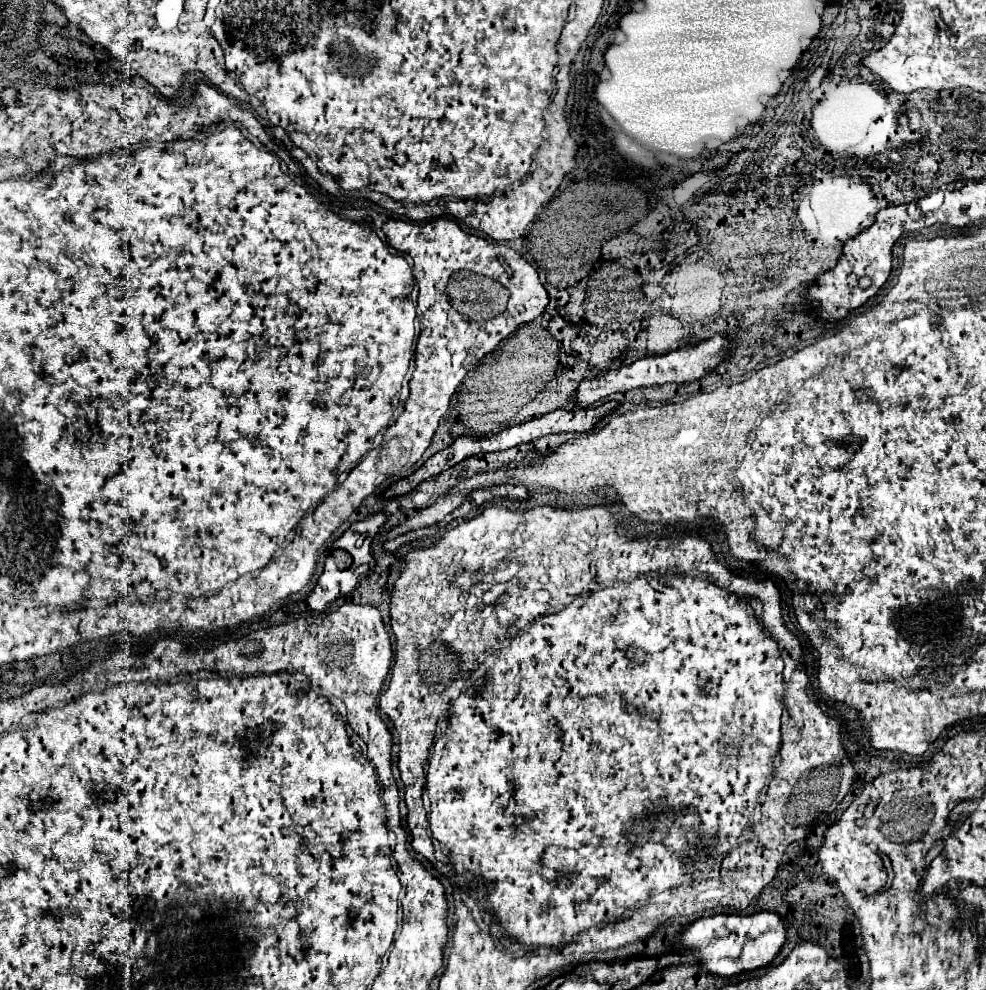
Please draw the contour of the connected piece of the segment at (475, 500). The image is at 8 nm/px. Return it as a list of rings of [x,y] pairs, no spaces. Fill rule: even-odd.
[[[480,488],[480,490],[474,490],[472,494],[470,494],[470,500],[472,500],[472,504],[476,504],[476,506],[482,506],[482,504],[486,504],[486,502],[492,502],[496,498],[496,488]]]

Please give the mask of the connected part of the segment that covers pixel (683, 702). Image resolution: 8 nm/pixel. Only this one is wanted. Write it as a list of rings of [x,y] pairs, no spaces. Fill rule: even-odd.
[[[490,506],[490,508],[486,508],[486,510],[484,510],[484,512],[482,512],[482,514],[480,514],[480,516],[476,516],[476,518],[472,518],[472,520],[468,520],[468,522],[460,522],[460,524],[456,524],[456,526],[454,526],[454,528],[452,528],[452,530],[448,530],[448,532],[446,532],[446,534],[444,534],[444,538],[442,538],[442,540],[438,540],[438,542],[436,542],[436,544],[432,544],[432,546],[430,546],[430,548],[414,548],[414,550],[412,550],[412,552],[410,552],[410,554],[408,554],[408,556],[406,556],[406,568],[404,568],[404,570],[402,570],[402,574],[400,574],[400,576],[398,576],[398,580],[396,580],[396,584],[394,584],[394,594],[392,594],[392,604],[390,604],[390,624],[392,624],[392,630],[394,630],[394,636],[396,636],[396,658],[394,658],[394,668],[392,668],[392,676],[390,676],[390,684],[388,684],[388,688],[386,688],[386,692],[384,692],[384,694],[382,694],[382,696],[380,696],[380,708],[382,708],[382,712],[384,712],[384,714],[388,714],[388,718],[390,718],[390,720],[392,720],[392,724],[394,724],[394,728],[396,728],[396,732],[398,732],[398,738],[400,738],[400,745],[399,745],[399,753],[398,753],[398,758],[399,758],[399,759],[398,759],[398,769],[399,769],[399,772],[400,772],[400,778],[401,778],[401,779],[402,779],[402,782],[404,782],[404,786],[406,786],[406,792],[404,792],[404,798],[406,798],[406,806],[408,806],[408,828],[410,828],[410,832],[412,832],[412,842],[410,842],[410,844],[412,844],[412,848],[414,848],[414,850],[416,850],[416,852],[420,852],[420,854],[422,854],[422,856],[424,856],[424,858],[428,858],[428,860],[430,860],[430,862],[432,862],[432,864],[438,864],[438,862],[440,862],[440,860],[436,860],[436,856],[434,856],[434,846],[432,846],[432,839],[435,839],[435,838],[436,838],[436,840],[438,840],[438,842],[440,842],[440,846],[442,846],[442,852],[444,852],[444,854],[446,854],[446,858],[448,858],[448,860],[450,860],[450,862],[452,862],[452,868],[454,868],[454,872],[456,872],[456,876],[458,876],[458,880],[460,880],[460,884],[468,884],[468,888],[470,888],[470,894],[468,894],[468,896],[470,896],[470,898],[472,898],[472,900],[474,900],[474,902],[476,902],[476,906],[478,906],[478,908],[480,908],[480,912],[482,912],[482,918],[484,918],[484,922],[486,922],[486,924],[488,924],[488,926],[490,926],[490,932],[492,932],[492,936],[494,936],[494,938],[496,938],[496,940],[498,940],[498,942],[500,942],[500,944],[502,944],[502,946],[504,946],[504,948],[508,948],[508,950],[512,950],[512,956],[514,956],[514,958],[516,958],[516,956],[524,956],[524,954],[526,954],[526,953],[527,953],[527,952],[532,952],[532,950],[534,950],[534,952],[536,952],[536,953],[537,953],[537,952],[538,952],[538,950],[539,950],[539,948],[543,948],[543,947],[546,947],[546,946],[552,946],[552,944],[558,944],[558,942],[568,942],[568,940],[572,940],[572,938],[574,938],[574,936],[576,936],[576,934],[578,934],[578,932],[580,932],[580,930],[584,930],[584,931],[583,931],[583,932],[581,932],[581,933],[579,933],[579,934],[578,934],[578,936],[577,936],[577,940],[576,940],[576,942],[577,942],[577,943],[576,943],[576,944],[579,944],[579,945],[582,945],[582,948],[583,948],[583,949],[582,949],[582,951],[583,951],[583,954],[588,954],[588,953],[591,953],[591,952],[605,952],[605,951],[607,951],[607,950],[610,950],[610,949],[618,949],[618,948],[620,948],[620,947],[623,947],[623,946],[624,946],[624,945],[626,945],[626,944],[629,944],[629,943],[632,943],[632,942],[635,942],[635,941],[639,941],[639,940],[644,940],[644,939],[646,939],[646,938],[648,938],[648,937],[649,937],[649,936],[651,936],[651,935],[652,935],[652,934],[653,934],[653,933],[654,933],[654,932],[655,932],[655,931],[656,931],[656,929],[657,929],[657,928],[658,928],[658,927],[659,927],[659,926],[661,926],[661,925],[664,925],[664,924],[670,924],[670,923],[671,923],[671,922],[672,922],[672,919],[674,919],[674,917],[675,917],[675,916],[676,916],[676,918],[678,918],[678,917],[680,917],[680,916],[681,916],[681,917],[682,917],[682,916],[689,916],[689,915],[693,915],[693,914],[702,914],[702,912],[704,912],[704,910],[708,910],[708,908],[716,908],[716,906],[728,906],[728,908],[746,908],[746,906],[748,906],[748,904],[750,904],[750,902],[752,902],[752,898],[756,898],[756,896],[758,896],[758,894],[760,894],[760,890],[762,890],[762,888],[764,888],[764,886],[766,886],[766,884],[770,884],[770,882],[772,882],[772,878],[774,878],[774,874],[776,874],[776,868],[778,868],[778,864],[780,864],[780,860],[782,860],[782,854],[784,854],[784,850],[786,850],[786,846],[788,846],[788,844],[790,844],[790,842],[794,842],[794,840],[800,840],[800,838],[804,838],[804,836],[806,836],[806,830],[798,830],[798,828],[810,828],[810,826],[814,826],[814,822],[816,822],[816,820],[818,820],[818,818],[820,818],[820,814],[826,814],[826,808],[830,808],[830,804],[836,804],[836,806],[838,806],[838,804],[840,804],[840,802],[842,802],[842,800],[838,800],[838,792],[842,792],[842,798],[844,798],[844,796],[846,796],[846,794],[848,794],[848,790],[850,790],[850,784],[852,784],[852,780],[854,780],[854,768],[852,768],[852,764],[850,764],[850,760],[848,760],[848,756],[846,756],[846,752],[844,752],[844,748],[842,748],[842,742],[840,742],[840,724],[838,724],[838,722],[836,722],[836,720],[830,720],[830,718],[828,718],[828,716],[826,716],[826,714],[824,714],[824,712],[822,712],[822,710],[820,710],[820,708],[818,708],[818,706],[816,706],[816,704],[814,704],[814,702],[810,702],[810,700],[808,700],[808,698],[806,698],[806,692],[804,692],[804,690],[806,690],[806,682],[808,682],[808,680],[806,680],[806,674],[804,674],[804,672],[802,672],[802,668],[796,668],[796,670],[794,670],[794,672],[792,672],[792,676],[790,676],[790,680],[788,680],[788,682],[782,682],[782,668],[784,668],[784,662],[782,662],[782,658],[780,658],[780,654],[782,654],[782,656],[784,656],[784,658],[786,658],[786,656],[790,656],[790,658],[796,658],[796,660],[800,660],[800,658],[802,658],[802,648],[800,648],[800,642],[798,642],[798,640],[796,640],[796,636],[792,636],[792,634],[790,634],[790,632],[788,632],[788,630],[786,630],[786,628],[784,628],[784,622],[782,622],[782,618],[780,618],[780,617],[782,617],[782,615],[781,615],[781,604],[780,604],[780,596],[778,596],[778,590],[776,590],[776,586],[775,586],[775,584],[774,584],[774,582],[770,582],[770,580],[766,580],[766,581],[755,581],[755,580],[753,580],[753,579],[750,579],[750,578],[743,578],[743,577],[739,577],[739,576],[737,576],[737,575],[735,575],[735,574],[734,574],[734,573],[733,573],[733,572],[732,572],[732,571],[731,571],[731,570],[730,570],[730,569],[729,569],[729,568],[728,568],[728,567],[726,567],[726,566],[725,566],[725,565],[724,565],[724,564],[722,564],[722,563],[720,563],[720,562],[718,562],[718,561],[717,561],[717,560],[716,560],[716,558],[714,558],[714,554],[712,554],[712,550],[710,550],[710,544],[708,544],[708,542],[706,542],[706,540],[702,540],[702,538],[694,538],[694,536],[688,536],[688,538],[684,538],[684,540],[672,540],[672,542],[666,542],[666,540],[650,540],[650,542],[644,542],[644,540],[628,540],[628,538],[626,538],[626,534],[624,534],[624,532],[622,532],[622,530],[620,530],[620,526],[618,526],[618,522],[616,522],[616,520],[614,520],[614,518],[612,518],[612,516],[610,516],[610,512],[608,512],[608,510],[606,510],[606,508],[604,508],[604,506],[590,506],[590,508],[584,508],[584,510],[574,510],[574,511],[566,511],[566,510],[556,510],[556,508],[552,508],[552,506],[538,506],[538,508],[530,508],[530,510],[526,510],[526,512],[516,512],[516,510],[506,510],[506,508],[502,508],[502,506]],[[742,598],[745,598],[745,599],[748,599],[748,598],[757,598],[757,599],[759,599],[759,600],[760,600],[760,602],[761,602],[761,603],[762,603],[762,605],[763,605],[763,614],[762,614],[762,616],[760,616],[760,624],[762,624],[762,628],[764,628],[764,630],[766,630],[766,632],[768,632],[768,634],[770,634],[770,636],[768,636],[768,634],[766,634],[766,632],[764,632],[764,630],[762,630],[762,628],[760,628],[760,624],[758,624],[758,620],[756,620],[756,616],[754,616],[754,610],[752,610],[752,608],[750,608],[750,604],[748,604],[748,600],[742,600]],[[783,712],[786,712],[786,714],[788,714],[788,718],[786,718],[786,722],[783,722],[783,724],[782,724],[782,722],[781,722],[781,717],[782,717],[782,715],[783,715]],[[436,728],[442,728],[442,732],[440,732],[440,733],[439,733],[439,732],[437,732],[437,729],[436,729]],[[779,751],[780,751],[780,758],[782,758],[782,760],[780,760],[780,766],[776,766],[776,770],[774,770],[774,756],[776,756],[776,755],[777,755],[777,754],[779,754]],[[427,766],[428,766],[428,794],[430,794],[430,802],[432,802],[432,806],[430,806],[430,812],[428,812],[428,815],[427,815],[427,818],[426,818],[426,810],[424,810],[424,804],[422,804],[422,792],[424,792],[424,786],[425,786],[425,789],[426,789],[426,768],[427,768]],[[760,790],[762,790],[762,792],[764,792],[764,794],[762,794],[762,820],[760,820],[760,822],[756,822],[756,824],[754,824],[754,826],[752,826],[752,828],[748,828],[748,832],[750,832],[750,834],[752,834],[752,838],[750,838],[750,840],[746,840],[746,842],[742,842],[742,844],[738,844],[738,836],[740,836],[740,834],[742,834],[742,832],[744,832],[744,828],[746,828],[746,826],[748,826],[748,824],[750,824],[750,822],[752,822],[752,820],[754,820],[754,816],[752,816],[752,814],[754,814],[754,808],[756,808],[756,804],[758,804],[758,794],[760,794]],[[722,854],[726,854],[726,858],[724,858],[724,860],[722,860],[722,858],[720,858],[720,856],[722,856]],[[718,870],[720,870],[720,876],[718,876],[718,878],[714,878],[714,880],[712,880],[712,878],[708,878],[708,880],[704,880],[704,882],[700,882],[700,880],[702,880],[702,878],[706,878],[706,876],[714,876],[714,874],[718,874]],[[558,888],[568,888],[568,890],[570,890],[570,892],[568,892],[568,896],[574,896],[574,898],[576,898],[576,900],[574,900],[574,902],[576,902],[576,904],[570,904],[570,902],[568,902],[568,904],[566,904],[566,906],[574,906],[574,908],[576,908],[576,910],[574,910],[574,912],[566,912],[566,914],[560,914],[560,912],[556,912],[556,910],[554,910],[554,908],[552,908],[552,906],[554,906],[554,904],[558,904]],[[644,900],[648,900],[648,901],[647,901],[647,902],[646,902],[646,903],[644,903],[644,905],[643,905],[643,914],[642,914],[642,913],[640,913],[640,916],[639,916],[639,919],[635,919],[635,918],[633,918],[633,917],[628,917],[628,918],[626,918],[626,919],[621,919],[621,920],[620,920],[620,922],[619,922],[619,921],[614,921],[614,922],[612,922],[612,920],[618,920],[618,918],[620,918],[620,916],[622,916],[622,914],[624,914],[624,910],[626,910],[626,908],[630,908],[630,906],[636,906],[636,904],[640,904],[640,902],[644,902]]]

